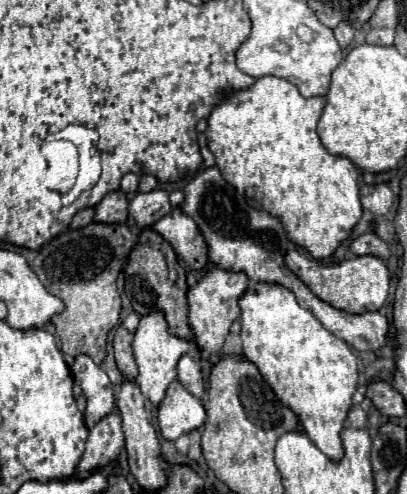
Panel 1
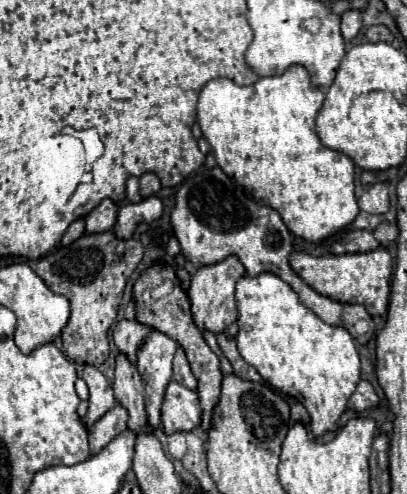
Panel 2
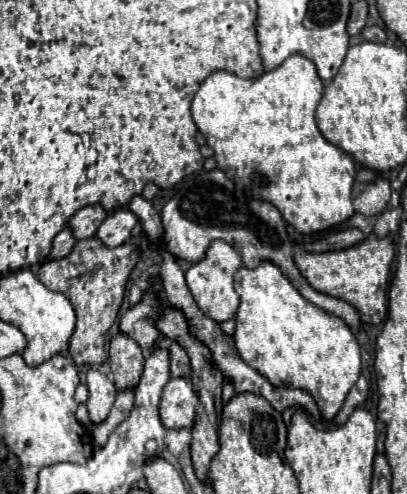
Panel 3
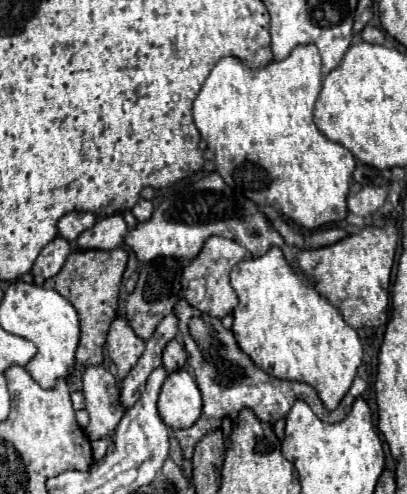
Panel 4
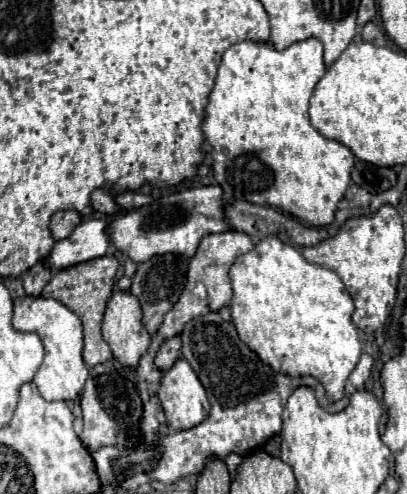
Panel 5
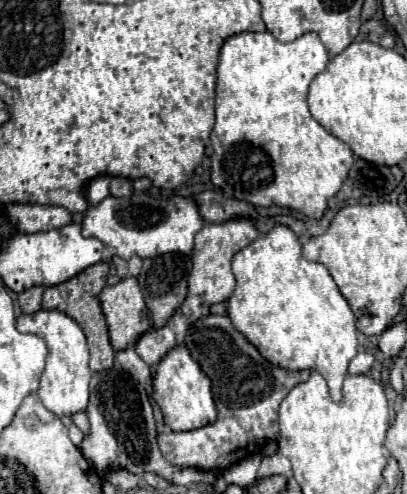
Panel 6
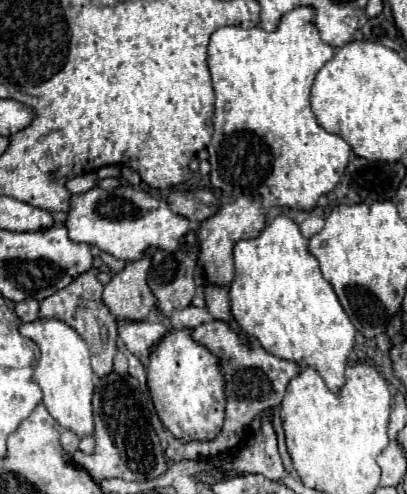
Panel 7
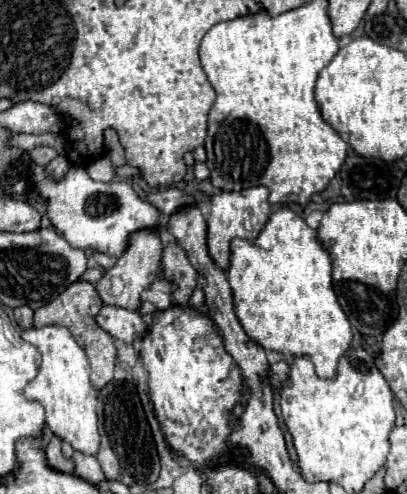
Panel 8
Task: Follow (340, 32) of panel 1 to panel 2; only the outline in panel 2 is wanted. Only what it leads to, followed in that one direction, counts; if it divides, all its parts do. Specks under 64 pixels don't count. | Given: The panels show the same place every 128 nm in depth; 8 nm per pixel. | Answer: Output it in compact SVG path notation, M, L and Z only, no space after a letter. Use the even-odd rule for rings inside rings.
M344 12L340 16L340 32L344 40L352 40L362 28L362 14L360 12Z

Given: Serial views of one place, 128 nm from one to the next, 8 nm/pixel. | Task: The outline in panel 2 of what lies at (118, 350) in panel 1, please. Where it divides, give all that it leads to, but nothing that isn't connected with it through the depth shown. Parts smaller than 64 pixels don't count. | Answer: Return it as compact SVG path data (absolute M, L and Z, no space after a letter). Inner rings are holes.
M120 320L112 332L112 338L114 338L114 344L116 348L126 354L126 358L136 364L136 352L138 352L138 346L142 344L144 336L148 336L152 328L148 326L142 326L140 322L130 322L130 320Z

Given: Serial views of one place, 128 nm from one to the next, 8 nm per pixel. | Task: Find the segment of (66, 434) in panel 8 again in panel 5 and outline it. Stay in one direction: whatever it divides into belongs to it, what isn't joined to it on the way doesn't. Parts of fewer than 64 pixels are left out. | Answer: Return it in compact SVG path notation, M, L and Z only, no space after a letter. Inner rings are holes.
M22 296L14 300L14 316L12 326L18 332L34 332L44 344L44 360L38 372L34 374L34 384L38 386L40 394L46 400L64 400L74 402L88 378L88 366L82 358L82 322L80 318L66 308L62 302L54 298L42 298L42 296Z

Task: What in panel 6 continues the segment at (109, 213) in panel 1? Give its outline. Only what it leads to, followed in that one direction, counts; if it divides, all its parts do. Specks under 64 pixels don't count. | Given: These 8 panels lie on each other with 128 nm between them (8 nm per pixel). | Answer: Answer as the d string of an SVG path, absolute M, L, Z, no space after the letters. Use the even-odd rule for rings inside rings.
M10 204L6 206L6 216L20 232L26 232L26 234L58 230L72 222L70 212L62 206Z

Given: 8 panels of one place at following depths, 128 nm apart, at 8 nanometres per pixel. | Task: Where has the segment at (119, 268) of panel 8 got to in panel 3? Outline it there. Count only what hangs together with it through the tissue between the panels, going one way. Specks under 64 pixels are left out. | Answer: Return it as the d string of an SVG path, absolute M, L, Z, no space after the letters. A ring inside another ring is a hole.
M118 334L110 342L110 366L118 390L136 388L142 376L144 354L134 340L130 340L124 334Z

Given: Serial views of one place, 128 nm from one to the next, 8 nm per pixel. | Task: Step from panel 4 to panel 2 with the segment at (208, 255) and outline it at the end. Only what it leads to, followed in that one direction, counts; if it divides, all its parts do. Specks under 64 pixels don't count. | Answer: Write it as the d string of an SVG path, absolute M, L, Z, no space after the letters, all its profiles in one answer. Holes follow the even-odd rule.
M228 256L226 260L210 266L202 266L190 282L190 302L192 302L192 318L200 330L208 330L212 334L224 332L232 322L236 322L236 300L234 300L234 286L246 274L242 262L236 256Z

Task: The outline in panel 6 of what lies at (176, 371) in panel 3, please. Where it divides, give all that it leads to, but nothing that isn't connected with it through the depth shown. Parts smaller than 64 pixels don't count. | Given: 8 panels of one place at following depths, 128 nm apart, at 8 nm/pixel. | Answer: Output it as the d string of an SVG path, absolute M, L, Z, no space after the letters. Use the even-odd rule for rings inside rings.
M164 326L160 330L146 332L138 340L138 344L134 346L134 350L140 354L140 358L146 364L156 366L174 346L176 346L176 336L174 336L174 332L168 326Z

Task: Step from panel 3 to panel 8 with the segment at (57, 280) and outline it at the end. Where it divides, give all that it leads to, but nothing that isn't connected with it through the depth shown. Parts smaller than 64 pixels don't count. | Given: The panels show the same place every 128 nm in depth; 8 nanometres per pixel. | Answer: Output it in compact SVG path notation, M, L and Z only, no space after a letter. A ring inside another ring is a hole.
M78 280L74 284L70 284L60 296L56 296L52 302L48 302L46 306L38 308L34 314L34 326L48 326L48 324L56 324L56 326L66 326L72 336L76 338L76 342L86 350L90 366L92 366L92 386L96 388L104 388L104 384L108 384L112 380L112 372L114 372L114 364L116 364L116 344L114 338L102 330L96 324L96 316L102 308L102 300L98 290L94 288L94 284Z

